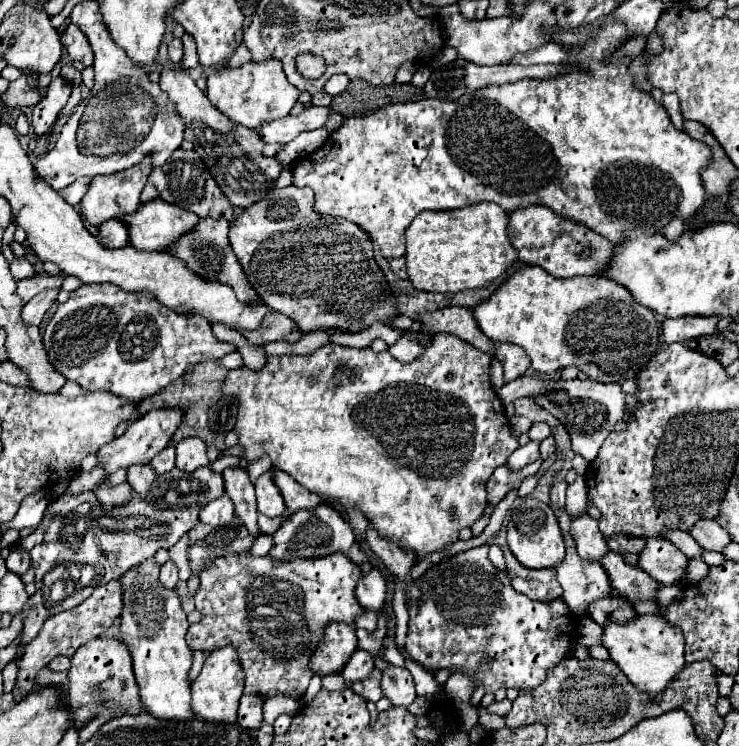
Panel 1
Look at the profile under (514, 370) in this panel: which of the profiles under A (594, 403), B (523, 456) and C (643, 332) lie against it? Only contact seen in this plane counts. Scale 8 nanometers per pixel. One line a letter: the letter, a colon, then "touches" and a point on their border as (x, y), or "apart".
A: touches (516, 377)
B: apart
C: touches (519, 347)

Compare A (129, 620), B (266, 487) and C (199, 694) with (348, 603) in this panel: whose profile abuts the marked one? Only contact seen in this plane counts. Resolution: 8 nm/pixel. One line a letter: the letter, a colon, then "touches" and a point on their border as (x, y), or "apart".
A: touches (185, 638)
B: apart
C: touches (239, 661)

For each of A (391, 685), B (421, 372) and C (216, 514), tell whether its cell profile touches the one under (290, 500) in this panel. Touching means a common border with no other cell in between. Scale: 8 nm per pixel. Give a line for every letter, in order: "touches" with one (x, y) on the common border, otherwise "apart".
A: apart
B: touches (298, 483)
C: apart

